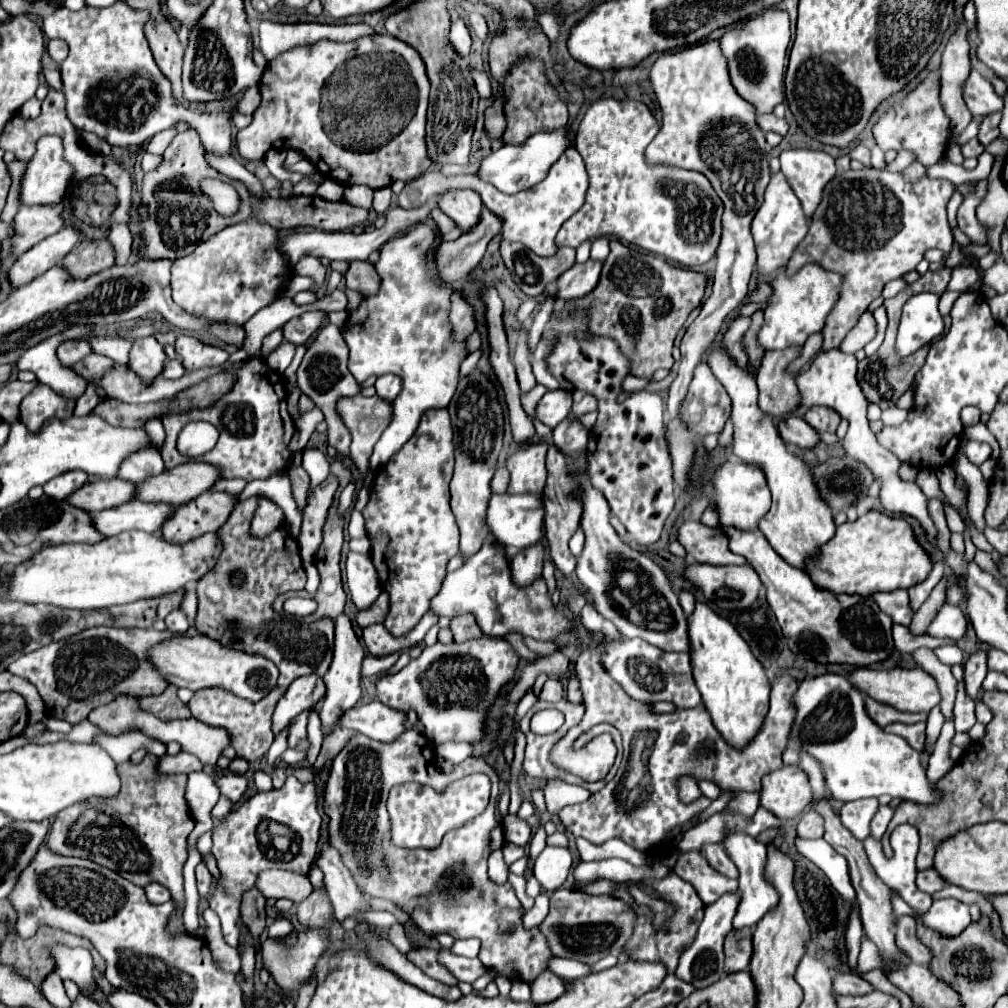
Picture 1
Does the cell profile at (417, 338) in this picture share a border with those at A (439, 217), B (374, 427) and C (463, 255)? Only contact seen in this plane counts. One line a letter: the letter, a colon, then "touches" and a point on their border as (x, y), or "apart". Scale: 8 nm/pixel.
A: touches (437, 228)
B: touches (379, 438)
C: touches (438, 267)

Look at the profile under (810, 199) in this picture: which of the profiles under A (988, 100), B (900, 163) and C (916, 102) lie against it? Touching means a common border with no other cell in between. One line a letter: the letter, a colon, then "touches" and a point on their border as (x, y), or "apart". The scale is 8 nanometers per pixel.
A: apart
B: apart
C: apart

